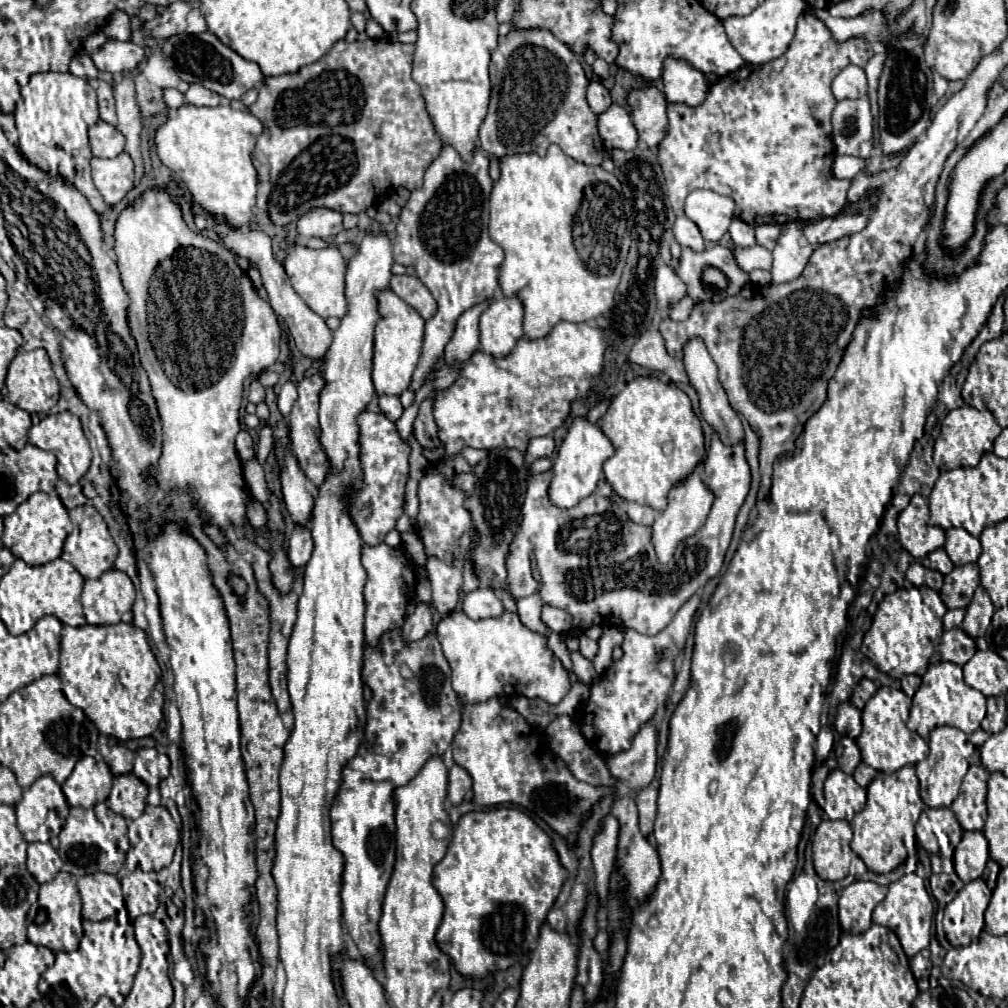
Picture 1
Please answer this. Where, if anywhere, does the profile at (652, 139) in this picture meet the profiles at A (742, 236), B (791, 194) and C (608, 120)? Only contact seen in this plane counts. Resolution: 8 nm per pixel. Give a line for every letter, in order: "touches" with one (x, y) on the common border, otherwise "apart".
A: apart
B: touches (668, 125)
C: touches (633, 123)

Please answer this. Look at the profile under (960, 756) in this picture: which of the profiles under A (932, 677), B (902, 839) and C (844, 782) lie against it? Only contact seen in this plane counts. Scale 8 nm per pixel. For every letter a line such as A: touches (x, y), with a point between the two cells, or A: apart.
A: touches (951, 726)
B: touches (918, 785)
C: apart

